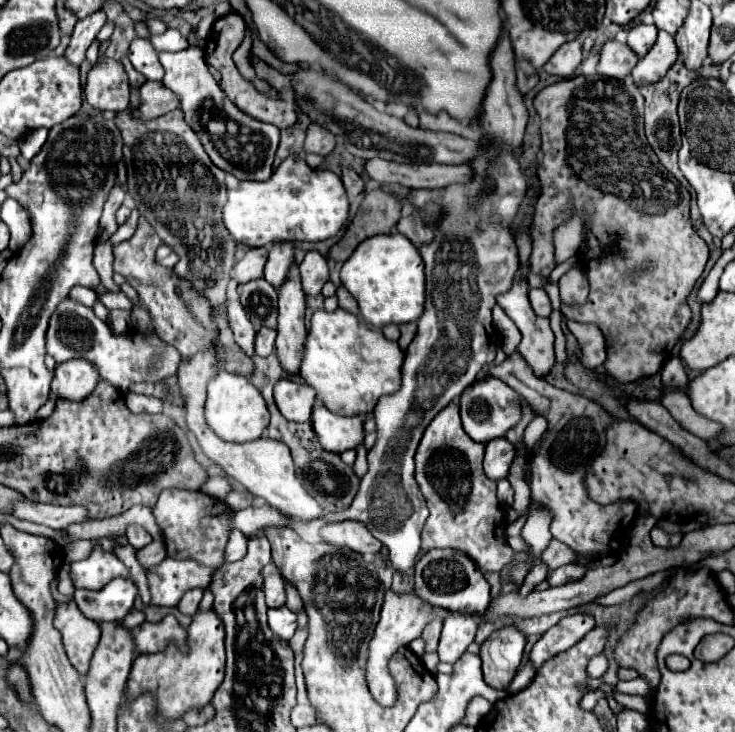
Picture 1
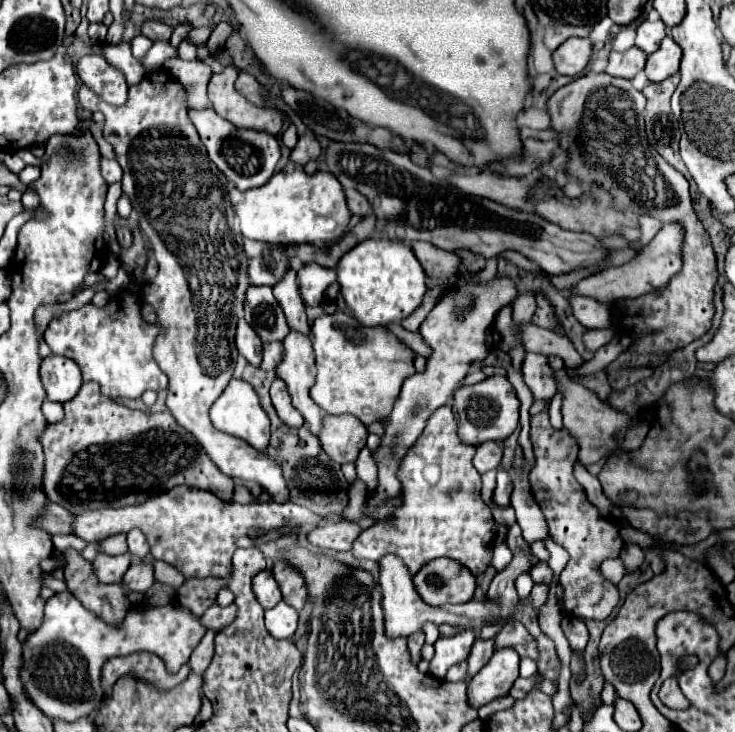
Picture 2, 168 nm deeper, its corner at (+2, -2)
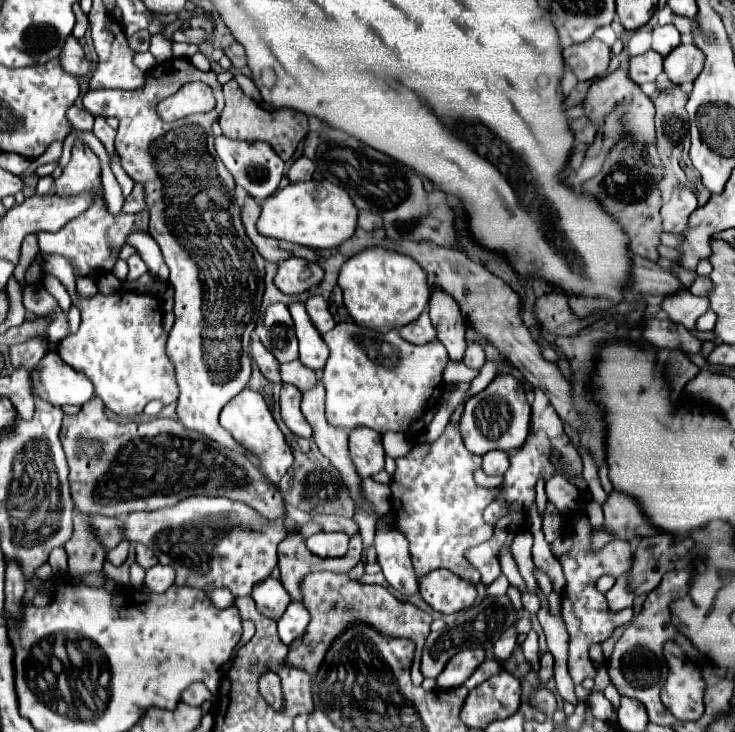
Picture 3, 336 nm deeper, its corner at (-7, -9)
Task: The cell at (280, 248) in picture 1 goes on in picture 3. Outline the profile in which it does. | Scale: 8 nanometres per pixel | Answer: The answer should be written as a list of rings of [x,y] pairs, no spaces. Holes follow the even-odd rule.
[[[293,301],[289,305],[289,311],[295,321],[295,329],[297,329],[301,363],[313,371],[321,371],[325,367],[327,355],[329,355],[329,349],[327,349],[321,333],[311,323],[311,319],[305,311],[305,305],[301,301]]]

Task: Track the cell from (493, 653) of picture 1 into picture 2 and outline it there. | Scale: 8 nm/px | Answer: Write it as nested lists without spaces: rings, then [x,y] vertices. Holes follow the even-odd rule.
[[[514,648],[496,650],[490,662],[468,684],[468,696],[472,698],[472,706],[482,708],[496,698],[506,696],[514,680],[518,678],[518,662],[520,656]]]

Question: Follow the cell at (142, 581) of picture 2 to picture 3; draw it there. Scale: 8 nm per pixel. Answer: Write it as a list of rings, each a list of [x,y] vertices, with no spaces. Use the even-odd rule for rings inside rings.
[[[153,565],[151,569],[147,569],[145,573],[145,587],[151,589],[153,593],[165,593],[171,585],[173,585],[173,567],[169,565]]]

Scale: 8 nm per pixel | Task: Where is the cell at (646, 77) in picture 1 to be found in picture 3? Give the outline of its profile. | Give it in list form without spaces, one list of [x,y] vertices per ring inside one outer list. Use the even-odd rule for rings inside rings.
[[[681,43],[665,57],[665,73],[671,83],[695,81],[703,69],[703,53],[693,43]]]

